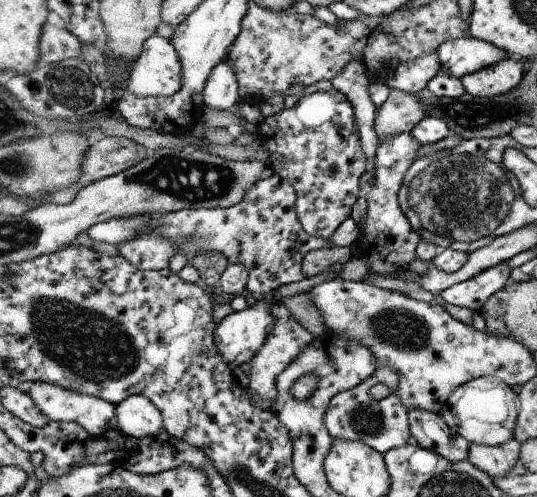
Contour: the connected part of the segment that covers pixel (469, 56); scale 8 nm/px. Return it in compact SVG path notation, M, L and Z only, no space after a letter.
M470 35L462 39L450 39L436 51L440 59L440 75L462 79L464 75L476 73L484 67L490 67L508 59L509 53L490 43Z

